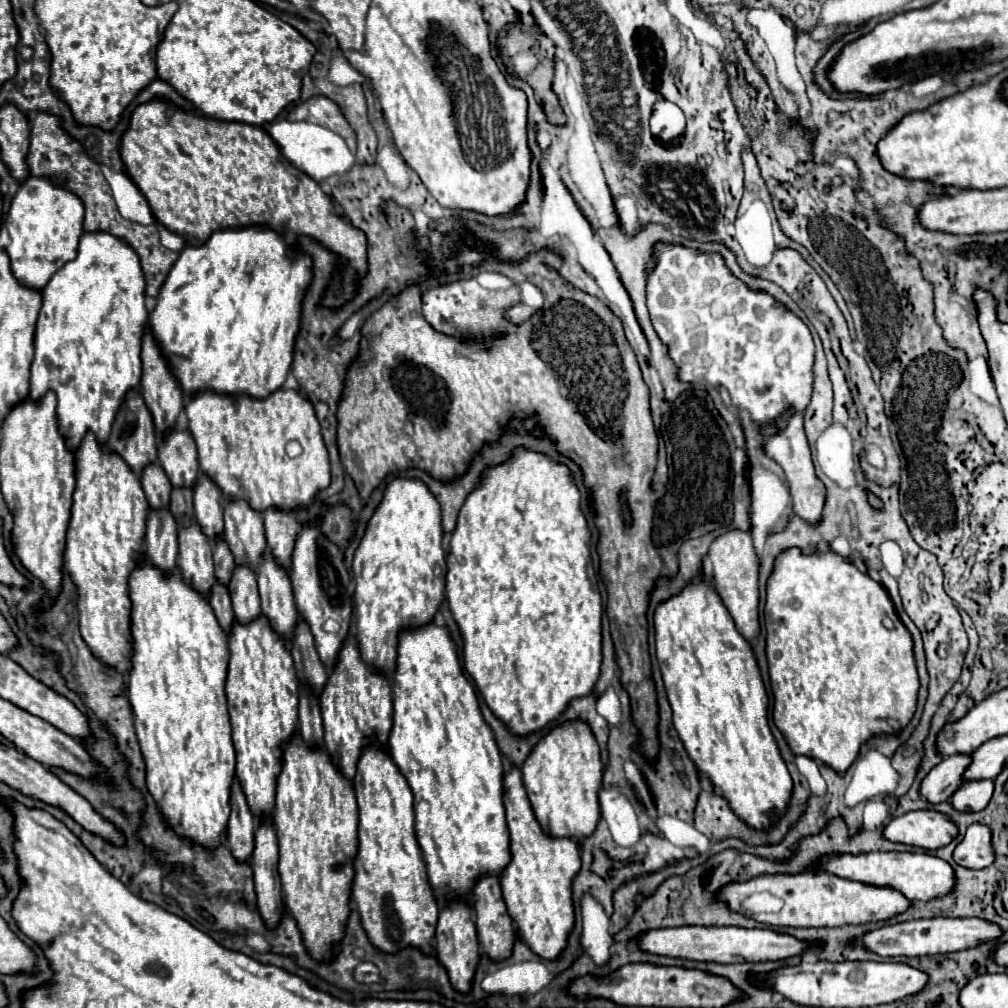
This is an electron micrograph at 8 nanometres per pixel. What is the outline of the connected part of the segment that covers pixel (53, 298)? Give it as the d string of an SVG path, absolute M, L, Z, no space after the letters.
M85 232L79 240L79 250L77 250L77 258L67 262L63 268L59 268L51 280L47 282L47 286L41 290L43 294L43 306L39 312L39 320L37 320L37 330L35 330L35 356L31 362L31 398L39 400L47 390L53 390L57 394L57 416L59 416L59 424L61 424L61 434L67 438L67 446L71 450L77 450L81 438L87 434L87 430L93 430L99 442L107 442L109 438L109 430L113 424L113 418L123 402L123 396L139 386L141 380L141 336L143 330L147 328L147 308L145 308L145 276L141 274L141 262L137 262L137 252L121 238L113 238L113 234L105 234L105 232Z

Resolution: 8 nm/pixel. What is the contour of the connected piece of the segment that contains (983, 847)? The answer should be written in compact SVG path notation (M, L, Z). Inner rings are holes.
M971 824L965 832L965 838L955 846L953 850L955 864L979 870L993 862L993 850L991 850L991 832L987 826Z

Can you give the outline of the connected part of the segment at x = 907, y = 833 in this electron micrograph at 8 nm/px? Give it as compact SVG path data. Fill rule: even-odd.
M919 810L893 818L883 828L883 838L899 844L937 850L957 836L957 826L939 812Z

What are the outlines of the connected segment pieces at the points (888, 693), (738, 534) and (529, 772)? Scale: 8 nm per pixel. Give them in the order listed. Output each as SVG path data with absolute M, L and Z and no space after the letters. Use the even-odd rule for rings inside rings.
M793 546L793 548L785 548L773 562L773 572L767 580L767 602L765 602L765 630L767 630L767 646L765 646L765 654L767 654L767 664L769 664L769 682L771 682L771 690L773 690L773 720L775 726L783 732L789 748L793 750L793 754L803 754L809 756L813 760L819 760L827 766L831 766L833 770L837 770L839 774L843 774L853 760L859 754L861 744L873 736L873 734L893 734L899 732L901 728L905 728L909 724L909 720L913 718L915 706L917 706L917 690L919 690L919 676L917 676L917 666L915 666L915 654L913 654L913 638L909 634L909 630L905 628L905 624L899 620L893 600L889 596L889 592L885 590L883 584L875 582L867 572L861 572L853 562L845 560L843 556L839 556L833 550L815 550L805 554L801 548ZM889 616L895 622L893 630L883 628L881 620Z
M727 530L725 534L717 536L709 548L709 558L713 564L713 578L715 586L733 616L737 630L747 638L755 638L759 634L759 622L757 622L757 606L759 606L759 590L757 590L757 576L759 576L759 564L757 554L753 548L753 538L745 530Z
M565 720L551 728L529 752L521 766L523 784L529 794L533 812L549 836L583 838L589 836L599 822L599 786L603 764L599 746L583 720Z

